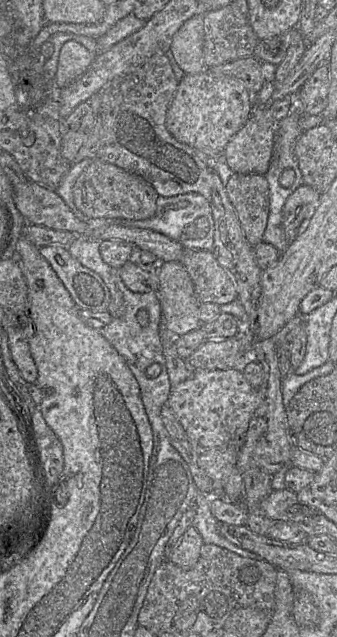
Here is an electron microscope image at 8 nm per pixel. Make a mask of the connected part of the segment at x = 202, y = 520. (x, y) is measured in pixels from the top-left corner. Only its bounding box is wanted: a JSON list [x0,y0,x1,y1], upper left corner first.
[192,491,261,560]

